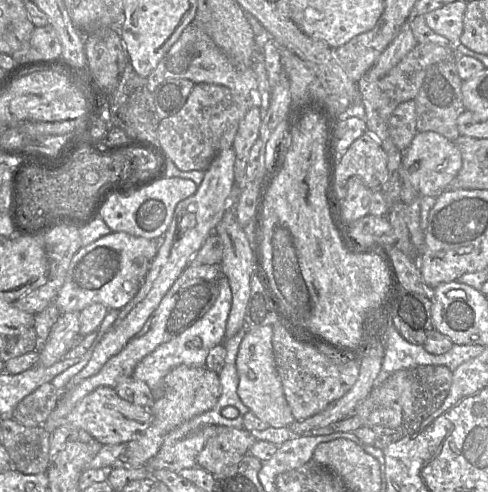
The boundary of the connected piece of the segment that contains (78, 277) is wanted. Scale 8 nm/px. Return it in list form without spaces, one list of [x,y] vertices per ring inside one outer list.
[[[112,232],[82,247],[73,256],[64,284],[54,300],[60,315],[81,312],[94,303],[121,310],[139,291],[158,250],[159,240],[136,237],[125,232]]]

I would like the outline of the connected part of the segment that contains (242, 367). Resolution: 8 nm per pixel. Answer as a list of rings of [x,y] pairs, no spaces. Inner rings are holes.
[[[266,325],[246,332],[236,358],[239,375],[237,393],[241,401],[256,417],[271,427],[282,428],[290,426],[295,418],[285,397],[279,378],[272,345],[273,327]]]

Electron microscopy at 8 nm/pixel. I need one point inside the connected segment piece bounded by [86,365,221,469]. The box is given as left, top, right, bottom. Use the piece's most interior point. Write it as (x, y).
(189, 391)

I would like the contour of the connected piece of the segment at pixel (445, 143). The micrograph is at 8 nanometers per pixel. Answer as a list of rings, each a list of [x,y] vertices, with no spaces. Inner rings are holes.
[[[433,131],[418,132],[402,158],[403,169],[409,169],[414,163],[418,163],[419,168],[410,174],[410,180],[418,189],[420,196],[437,197],[457,176],[462,167],[462,156],[454,141]]]

